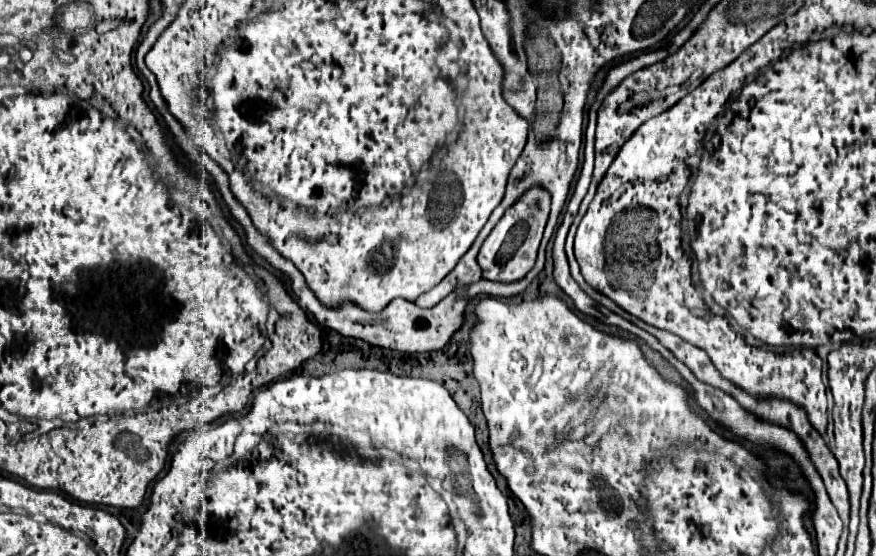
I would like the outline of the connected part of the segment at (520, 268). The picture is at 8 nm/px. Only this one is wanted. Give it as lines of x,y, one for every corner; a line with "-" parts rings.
534,186
504,214
504,218
496,224
496,228
490,232
490,236
484,240
478,252
478,264
482,268
484,280
514,282
522,280
534,268
548,212
550,212
550,194
540,186

